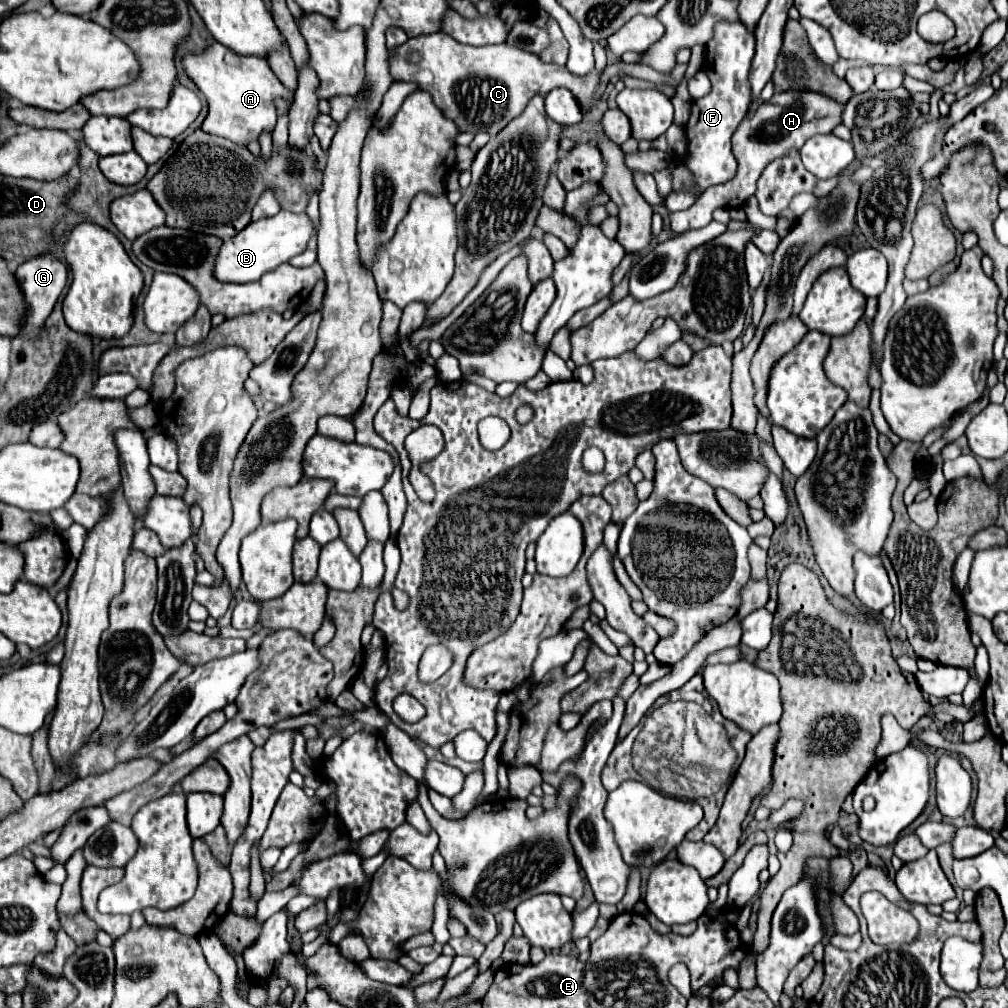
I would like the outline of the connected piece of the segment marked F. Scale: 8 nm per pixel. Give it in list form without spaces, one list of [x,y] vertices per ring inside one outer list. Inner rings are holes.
[[[718,23],[714,31],[714,39],[706,45],[706,63],[704,71],[712,81],[712,91],[700,99],[692,101],[691,114],[686,123],[688,137],[688,157],[682,161],[694,173],[698,187],[704,191],[710,185],[718,185],[728,181],[736,173],[736,159],[730,149],[730,137],[746,117],[748,107],[752,103],[752,89],[748,81],[750,63],[754,57],[756,37],[742,23]]]

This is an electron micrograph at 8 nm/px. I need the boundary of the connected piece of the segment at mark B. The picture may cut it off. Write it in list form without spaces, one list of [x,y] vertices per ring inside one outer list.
[[[280,211],[274,217],[252,221],[246,229],[242,229],[232,239],[224,241],[218,261],[214,267],[214,275],[226,283],[246,283],[258,281],[264,273],[274,271],[278,265],[288,263],[294,255],[300,255],[308,249],[308,241],[314,237],[314,223],[306,213],[290,213]]]

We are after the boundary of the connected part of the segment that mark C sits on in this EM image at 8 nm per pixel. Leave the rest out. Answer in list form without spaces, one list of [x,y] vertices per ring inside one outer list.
[[[444,31],[408,39],[402,47],[394,49],[394,55],[390,55],[388,61],[394,81],[418,83],[418,87],[430,93],[435,105],[442,107],[444,115],[452,117],[462,131],[488,131],[492,137],[522,113],[534,93],[546,95],[556,87],[570,89],[588,113],[594,107],[592,95],[600,81],[600,71],[590,73],[590,77],[574,77],[572,73],[566,73],[566,67],[542,63],[536,55],[514,45],[498,43],[470,47],[454,41]]]

